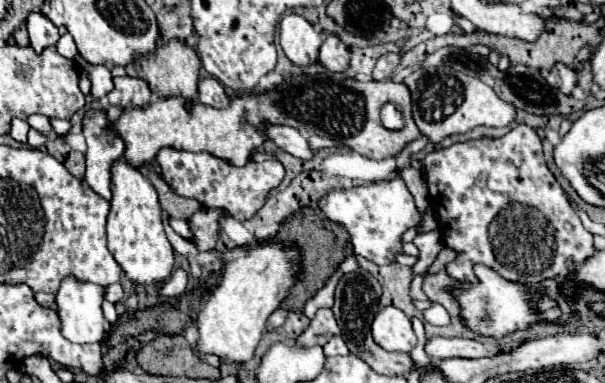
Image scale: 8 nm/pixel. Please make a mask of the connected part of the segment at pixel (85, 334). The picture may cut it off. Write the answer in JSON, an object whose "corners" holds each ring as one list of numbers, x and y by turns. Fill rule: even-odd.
{"corners":[[65,277,61,283,61,289,57,293,57,313,61,317,61,325,63,325,63,337,67,337,73,343,95,343,101,341,105,335,103,329,103,313,101,313,101,303,103,303,103,295,105,295,105,287,103,285,95,285,95,283,81,283,75,277]]}

